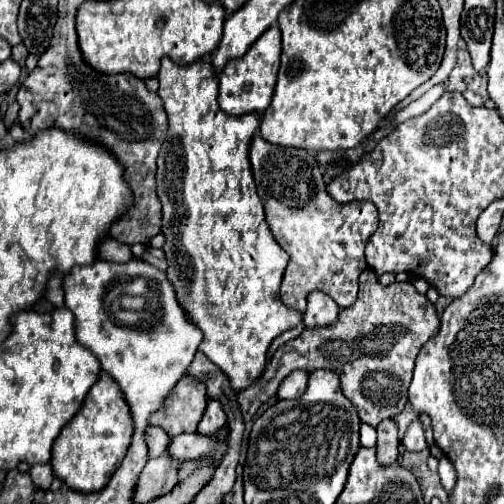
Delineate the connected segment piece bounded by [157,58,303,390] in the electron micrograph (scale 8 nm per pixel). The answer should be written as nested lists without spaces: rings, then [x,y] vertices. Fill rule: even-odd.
[[[163,58],[157,80],[157,94],[161,94],[169,118],[169,134],[157,158],[157,194],[163,206],[161,232],[165,234],[165,254],[169,262],[167,278],[175,284],[177,298],[189,314],[189,320],[203,332],[199,350],[229,376],[235,390],[243,390],[263,374],[267,348],[273,338],[295,328],[303,318],[303,314],[285,308],[277,298],[289,256],[275,242],[265,222],[263,204],[253,182],[249,146],[257,134],[261,114],[231,116],[219,110],[219,80],[209,62],[177,66],[171,58]]]

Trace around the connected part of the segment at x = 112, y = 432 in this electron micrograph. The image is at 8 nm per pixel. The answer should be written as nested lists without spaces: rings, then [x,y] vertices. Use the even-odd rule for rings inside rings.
[[[101,372],[99,382],[87,394],[79,414],[61,430],[53,444],[51,468],[55,478],[83,494],[99,492],[125,458],[131,434],[131,412],[127,410],[127,402],[123,402],[123,392],[107,372]]]

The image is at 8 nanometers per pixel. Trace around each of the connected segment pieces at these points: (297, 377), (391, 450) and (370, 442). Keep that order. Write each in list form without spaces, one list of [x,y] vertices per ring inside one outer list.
[[[295,370],[287,378],[283,378],[277,396],[279,398],[291,398],[291,400],[293,398],[299,398],[299,394],[303,394],[305,386],[307,386],[307,372]]]
[[[387,418],[377,426],[377,462],[381,466],[397,462],[397,438],[397,424],[393,418]]]
[[[361,424],[361,428],[359,428],[359,440],[361,440],[363,448],[373,448],[375,446],[375,428],[371,428],[367,424]]]

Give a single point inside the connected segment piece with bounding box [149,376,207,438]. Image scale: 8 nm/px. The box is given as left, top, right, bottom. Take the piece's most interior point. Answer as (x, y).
(181, 413)

